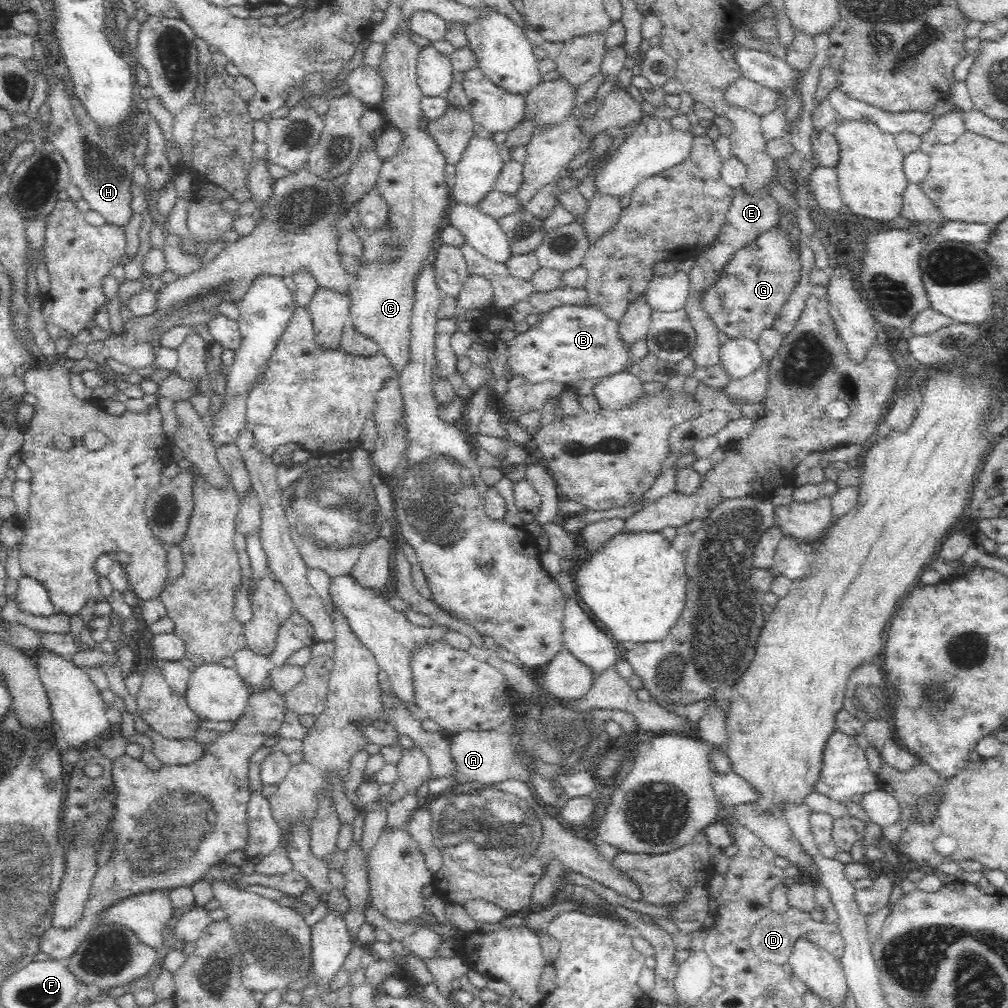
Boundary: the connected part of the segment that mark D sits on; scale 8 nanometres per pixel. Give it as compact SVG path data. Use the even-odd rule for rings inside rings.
M786 908L782 914L780 912L770 912L768 916L758 920L754 930L752 930L749 943L754 955L762 961L777 963L787 968L789 957L791 956L796 941L806 939L812 945L825 949L832 957L840 960L845 950L844 938L841 936L839 927L836 923L822 921L815 922L811 916L797 910L796 908Z

